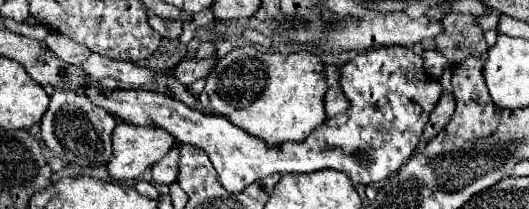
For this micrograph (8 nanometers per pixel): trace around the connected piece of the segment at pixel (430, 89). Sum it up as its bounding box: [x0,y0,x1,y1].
[87,46,443,192]

